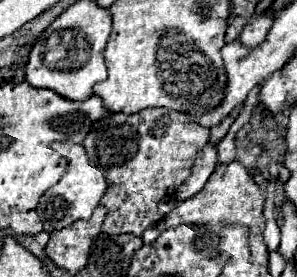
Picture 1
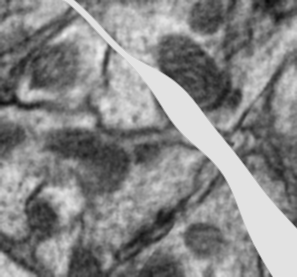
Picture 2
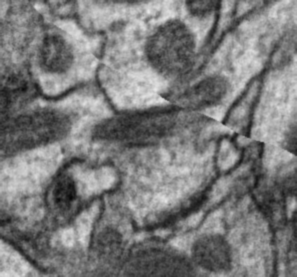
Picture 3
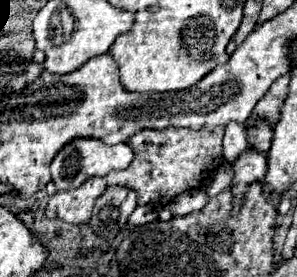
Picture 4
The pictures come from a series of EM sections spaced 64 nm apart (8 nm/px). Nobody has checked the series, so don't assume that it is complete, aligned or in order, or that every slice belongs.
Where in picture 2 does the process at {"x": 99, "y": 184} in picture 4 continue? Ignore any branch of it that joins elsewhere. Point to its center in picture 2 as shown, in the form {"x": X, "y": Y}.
{"x": 57, "y": 256}

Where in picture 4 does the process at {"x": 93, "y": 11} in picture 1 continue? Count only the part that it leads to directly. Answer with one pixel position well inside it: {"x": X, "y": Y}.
{"x": 73, "y": 31}

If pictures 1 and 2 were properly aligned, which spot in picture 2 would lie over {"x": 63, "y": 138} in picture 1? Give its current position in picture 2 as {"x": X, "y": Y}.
{"x": 53, "y": 158}

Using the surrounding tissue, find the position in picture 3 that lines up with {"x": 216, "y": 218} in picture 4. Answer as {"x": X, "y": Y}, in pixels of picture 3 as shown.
{"x": 211, "y": 236}

